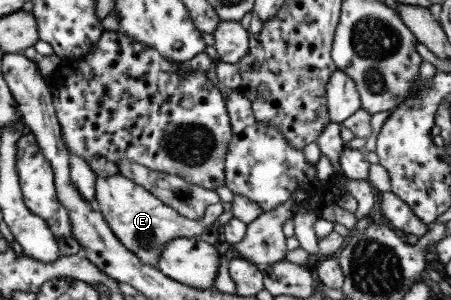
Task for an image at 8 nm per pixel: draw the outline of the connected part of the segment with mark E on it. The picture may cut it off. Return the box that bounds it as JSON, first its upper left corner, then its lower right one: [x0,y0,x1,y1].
[95,173,222,266]

